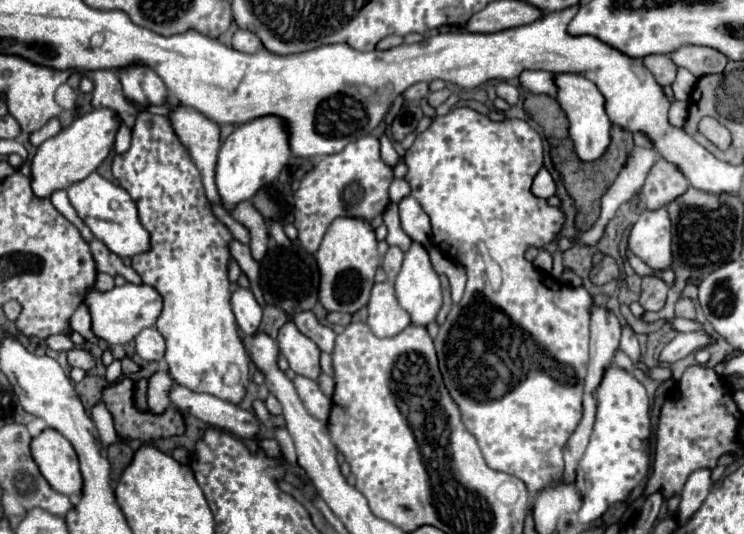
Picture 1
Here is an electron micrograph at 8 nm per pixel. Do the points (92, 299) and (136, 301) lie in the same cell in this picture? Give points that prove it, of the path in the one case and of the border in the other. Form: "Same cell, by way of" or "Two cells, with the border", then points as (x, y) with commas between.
Same cell, by way of (124, 309), (137, 302)

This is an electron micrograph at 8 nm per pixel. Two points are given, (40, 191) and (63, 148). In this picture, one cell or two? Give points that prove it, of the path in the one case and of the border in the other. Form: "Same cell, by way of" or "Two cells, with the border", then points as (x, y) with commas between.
Same cell, by way of (54, 173)

